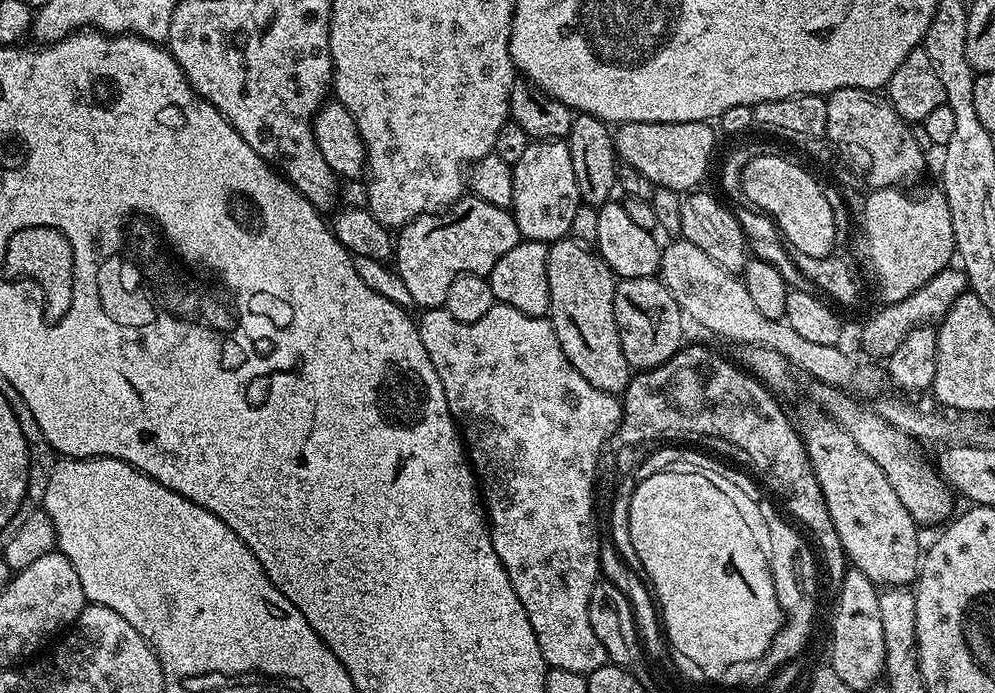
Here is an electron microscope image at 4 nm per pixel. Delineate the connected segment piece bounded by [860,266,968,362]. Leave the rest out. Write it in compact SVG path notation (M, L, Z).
M949 266L943 268L938 275L930 278L914 294L902 298L902 302L884 304L873 314L872 318L865 322L860 330L860 346L868 356L874 356L880 360L887 361L890 354L898 348L902 338L906 336L913 327L921 325L923 322L939 322L943 320L945 314L952 303L968 288L968 278L959 267Z

